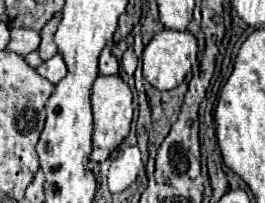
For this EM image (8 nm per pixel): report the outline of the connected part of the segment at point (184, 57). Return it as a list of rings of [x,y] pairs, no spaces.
[[[161,30],[143,50],[143,76],[159,90],[173,90],[197,60],[197,40],[187,30]]]

